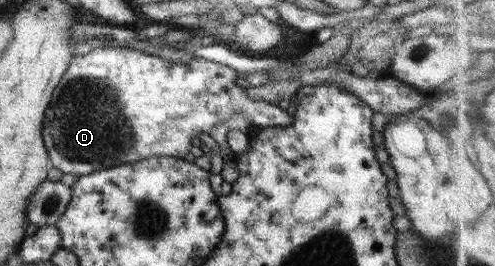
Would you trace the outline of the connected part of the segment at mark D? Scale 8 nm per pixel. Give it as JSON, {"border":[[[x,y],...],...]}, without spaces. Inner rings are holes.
{"border":[[[115,47],[115,48],[98,48],[97,50],[91,50],[81,56],[75,56],[71,58],[67,72],[63,75],[63,78],[59,81],[59,84],[52,92],[53,98],[49,103],[49,106],[45,111],[45,119],[43,121],[43,144],[45,144],[45,150],[49,156],[49,162],[51,167],[57,168],[64,172],[64,174],[77,174],[80,176],[87,175],[91,172],[101,171],[107,168],[117,167],[121,164],[134,164],[138,161],[150,158],[150,157],[172,157],[183,159],[187,153],[190,152],[191,138],[197,138],[201,133],[209,135],[209,131],[219,125],[219,123],[225,123],[229,119],[233,119],[234,116],[246,116],[253,125],[260,128],[268,127],[286,127],[293,124],[292,114],[289,115],[286,110],[282,110],[279,105],[271,104],[269,101],[253,100],[248,95],[248,89],[242,82],[242,76],[230,66],[216,63],[201,57],[195,57],[189,62],[169,62],[159,56],[147,54],[145,52],[131,49],[128,47]]]}

